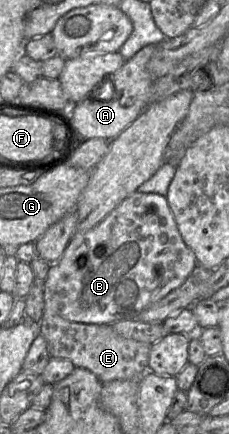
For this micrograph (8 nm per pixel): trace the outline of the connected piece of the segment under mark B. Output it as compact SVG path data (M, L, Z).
M135 191L119 204L98 225L84 234L75 234L68 244L63 256L50 266L44 283L44 314L57 315L66 320L82 324L111 325L124 319L136 319L137 315L151 305L166 297L170 292L180 287L197 266L193 251L184 242L174 215L165 196L154 193Z

